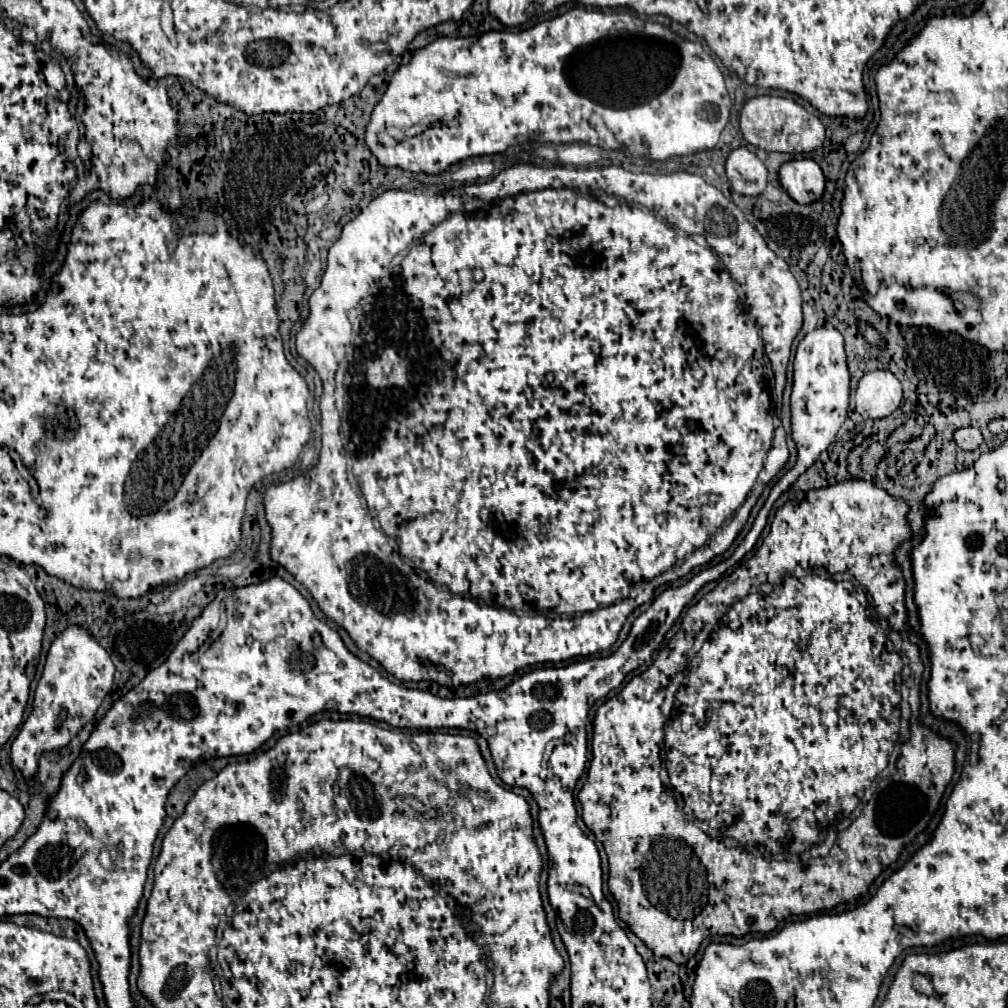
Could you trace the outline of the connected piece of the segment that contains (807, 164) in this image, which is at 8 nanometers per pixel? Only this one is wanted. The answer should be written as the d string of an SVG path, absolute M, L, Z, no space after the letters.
M810 158L790 160L780 168L780 186L798 204L816 202L824 192L824 174Z

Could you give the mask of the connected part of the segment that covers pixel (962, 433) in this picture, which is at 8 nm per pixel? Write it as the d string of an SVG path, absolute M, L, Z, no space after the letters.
M960 428L960 430L956 430L956 434L954 434L954 442L962 448L962 450L976 450L982 442L984 442L984 438L982 438L982 434L980 434L980 430L978 428Z

